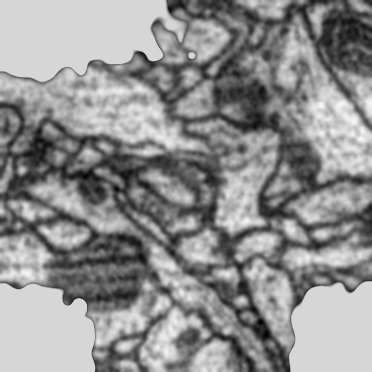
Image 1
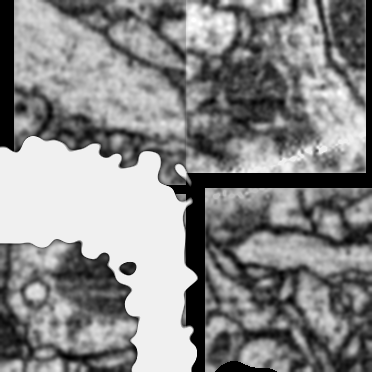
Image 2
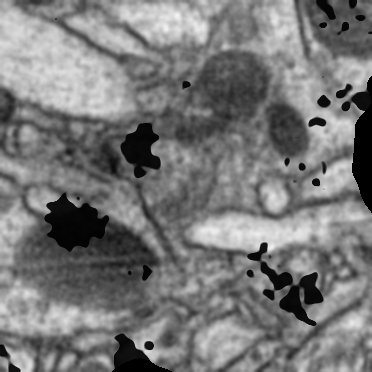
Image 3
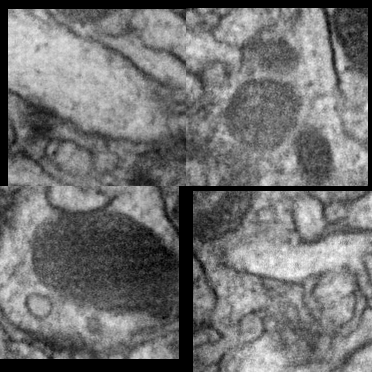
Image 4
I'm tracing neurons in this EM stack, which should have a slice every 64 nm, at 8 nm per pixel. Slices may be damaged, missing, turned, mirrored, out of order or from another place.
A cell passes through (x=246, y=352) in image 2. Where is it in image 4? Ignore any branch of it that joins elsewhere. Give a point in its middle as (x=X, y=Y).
(x=259, y=364)

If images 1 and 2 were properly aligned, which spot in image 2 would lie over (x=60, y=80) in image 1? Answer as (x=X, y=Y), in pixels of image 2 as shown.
(x=92, y=71)

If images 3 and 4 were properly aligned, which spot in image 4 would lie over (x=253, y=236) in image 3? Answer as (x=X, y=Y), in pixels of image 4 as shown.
(x=286, y=262)

